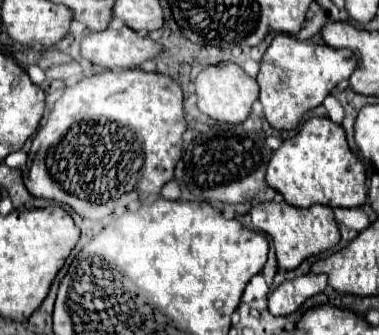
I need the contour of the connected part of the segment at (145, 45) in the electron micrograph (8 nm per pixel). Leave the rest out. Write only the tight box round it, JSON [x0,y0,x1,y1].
[82,27,164,69]

